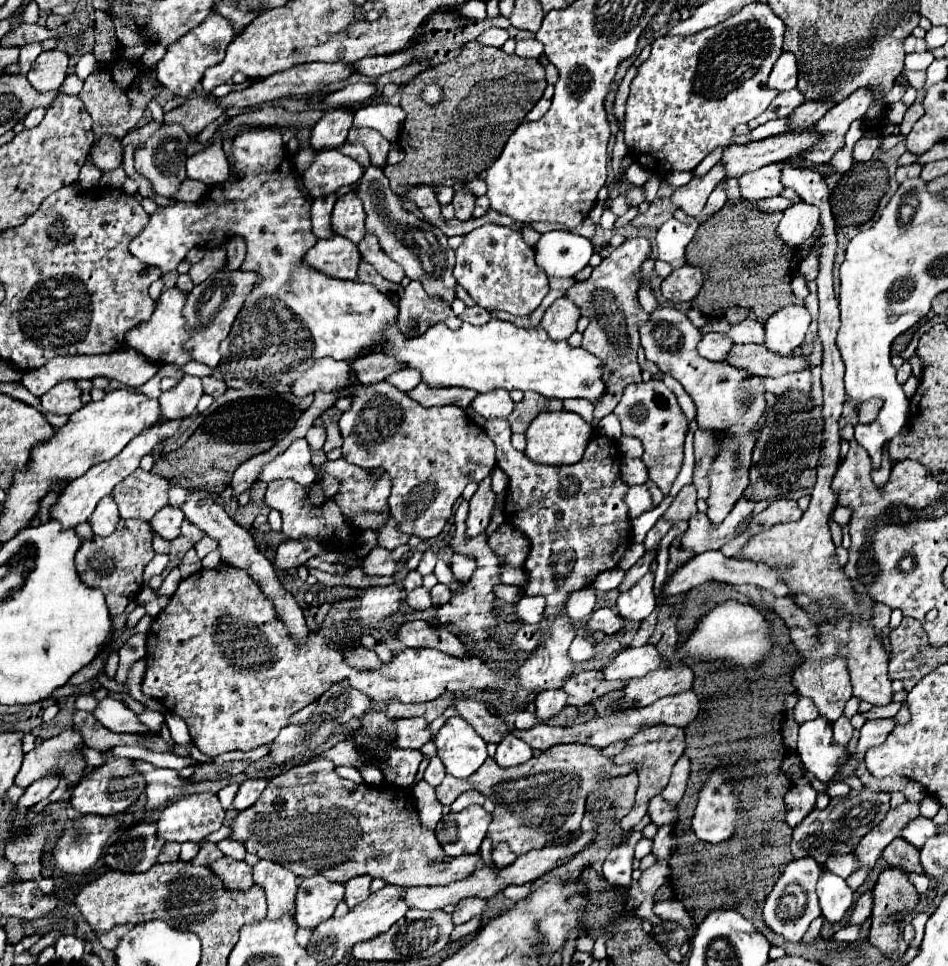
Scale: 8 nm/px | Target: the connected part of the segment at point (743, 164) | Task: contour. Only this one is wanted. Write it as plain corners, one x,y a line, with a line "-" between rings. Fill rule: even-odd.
805,130
797,134
777,134
745,146
725,146
719,164
725,168
727,178
739,178
741,174
759,170
761,166
767,166
771,162
781,162
791,156
797,156
801,150
811,148
817,138
817,134

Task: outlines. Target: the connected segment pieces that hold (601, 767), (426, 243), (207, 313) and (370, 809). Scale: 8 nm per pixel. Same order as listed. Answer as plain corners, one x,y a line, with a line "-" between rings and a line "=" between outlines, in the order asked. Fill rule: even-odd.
557,744
551,750
545,750
539,758
533,756
529,762
513,768
501,768
493,758
487,758
469,778
457,780
447,774
435,790
437,800
443,806
451,806
465,790
479,790
491,798
495,802
495,810
487,838
493,848
505,842
517,856
521,856
575,832
585,812
585,800
593,790
597,790
597,786
601,786
601,780
623,776
633,770
633,762
617,766
611,756
601,752
601,748
585,744
=
367,166
355,192
361,198
365,214
367,214
367,220
365,220
367,232
377,234
381,250
405,270
405,276
411,280
419,280
427,294
441,296
445,300
453,298
455,250
449,248
447,236
437,226
405,210
401,198
393,194
393,190
389,190
389,180
385,178
383,170
375,166
=
221,270
211,274
207,280
197,284
189,296
187,304
183,308
183,316
187,320
187,328
191,330
191,338
185,344
191,350
193,360
203,362
207,366
217,366
221,360
219,354
219,342
227,338
231,324
239,310
243,308
245,298
255,288
255,284
261,282
261,276
255,272
243,272
243,270
=
319,760
319,762
309,762
309,764
303,764
303,766
295,766
291,770
287,770
285,774
279,774
277,778
271,778
269,780
269,786
265,788
263,796
249,808
249,810
243,810
237,814
237,818
233,820
231,828
233,828
233,834
231,838
233,840
239,840
239,842
247,842
247,852
251,854
257,854
259,858
267,858
267,860
273,860
273,862
279,862
281,866
293,870
295,876
315,876
315,874
321,874
329,880
335,880
335,882
347,882
349,878
353,876
359,876
359,874
369,874
371,878
381,878
385,880
387,884
395,884
395,886
439,886
439,884
451,884
451,882
457,882
457,880
463,880
463,878
469,878
469,874
473,874
473,870
477,870
477,864
481,860
479,854
463,854
463,856
445,856
443,848
439,846
433,830
423,830
421,826
421,820
419,820
419,814
417,814
417,808
415,808
415,802
413,802
413,792
407,790
407,788
395,788
395,786
389,786
389,784
383,784
383,786
367,786
367,784
355,784
351,780
343,780
339,778
335,772
333,772
333,762
329,760

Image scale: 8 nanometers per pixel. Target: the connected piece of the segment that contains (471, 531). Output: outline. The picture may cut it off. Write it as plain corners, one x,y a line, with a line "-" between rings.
487,476
485,480
479,482
479,488
469,502
471,508
469,508
469,516
467,516
467,522
465,522
467,524
465,532
467,532
469,538
479,536
487,530
491,516
493,516
493,510
495,510
495,500
497,500
497,496
493,494
491,478

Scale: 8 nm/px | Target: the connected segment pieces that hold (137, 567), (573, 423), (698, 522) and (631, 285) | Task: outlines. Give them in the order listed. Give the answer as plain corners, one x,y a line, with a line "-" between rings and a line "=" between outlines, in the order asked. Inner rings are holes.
119,520
111,536
107,538
93,536
81,544
81,548
75,554
75,566
83,584
87,584
89,588
97,588
105,594
107,604
109,604
109,614
111,618
115,618
117,614
123,614
125,604
131,602
135,594
141,590
143,568
149,564
153,556
155,552
151,548
149,524
145,520
=
543,412
537,416
529,430
527,430
527,448
525,456
531,458
537,464
549,464
549,466
563,466
563,464
575,464
583,458
585,448
593,436
593,428
577,414
573,412
=
741,498
737,506
727,514
727,518
719,526
711,526
707,514
699,512
695,518
689,520
689,528
681,534
681,548
691,550
693,554
701,554
707,550
719,550
725,542
733,538
737,526
753,512
753,502
=
629,238
621,246
613,248
611,254
593,268
593,274
585,282
575,282
565,298
573,298
583,316
589,316
591,322
583,332
583,348
595,356
603,358
603,378
605,394
595,402
595,420
611,414
619,404
623,390
629,384
641,382
641,370
637,366
637,344
639,344
639,326
649,318
649,314
637,302
637,276
635,270
651,256
649,238

